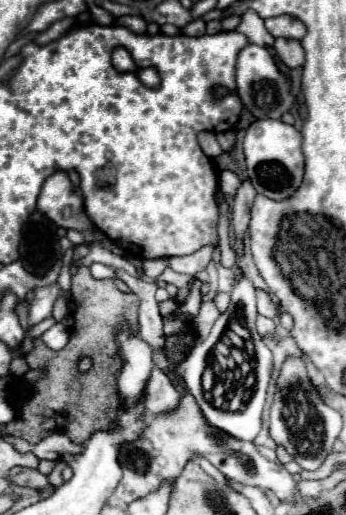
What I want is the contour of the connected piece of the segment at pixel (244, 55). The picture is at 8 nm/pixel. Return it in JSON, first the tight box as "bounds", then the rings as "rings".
{"bounds":[236,44,292,118],"rings":[[[248,44],[240,50],[236,62],[236,84],[238,84],[238,96],[256,118],[280,118],[292,106],[290,84],[278,70],[272,54],[262,46]]]}

